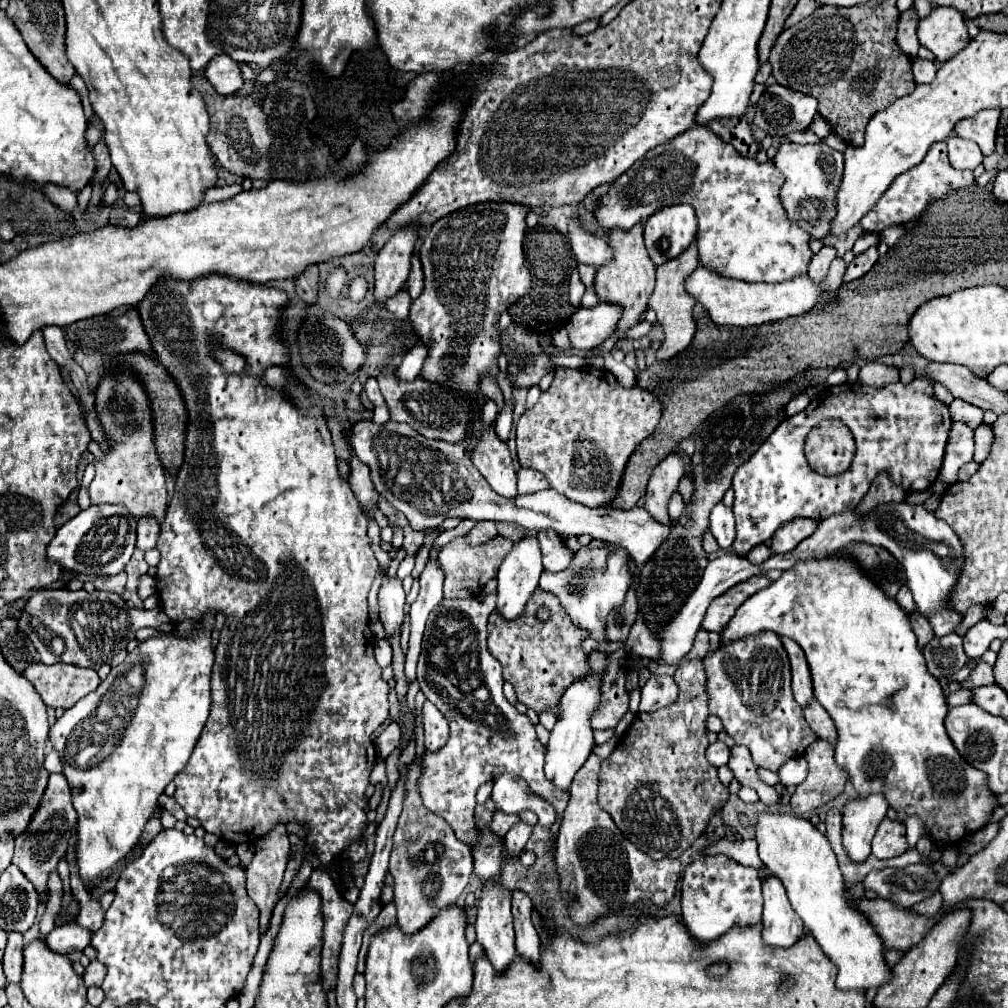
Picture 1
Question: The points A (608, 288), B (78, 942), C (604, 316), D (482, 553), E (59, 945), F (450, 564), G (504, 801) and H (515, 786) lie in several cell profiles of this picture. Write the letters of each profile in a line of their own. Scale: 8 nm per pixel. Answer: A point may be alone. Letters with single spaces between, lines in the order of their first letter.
A
B E
C
D F
G H

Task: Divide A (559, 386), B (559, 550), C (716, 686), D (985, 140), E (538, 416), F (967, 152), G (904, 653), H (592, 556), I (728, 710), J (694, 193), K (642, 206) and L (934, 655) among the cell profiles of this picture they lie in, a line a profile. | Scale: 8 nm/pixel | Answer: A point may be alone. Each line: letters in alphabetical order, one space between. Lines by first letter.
A E
B
C I
D
F
G
H
J K
L

